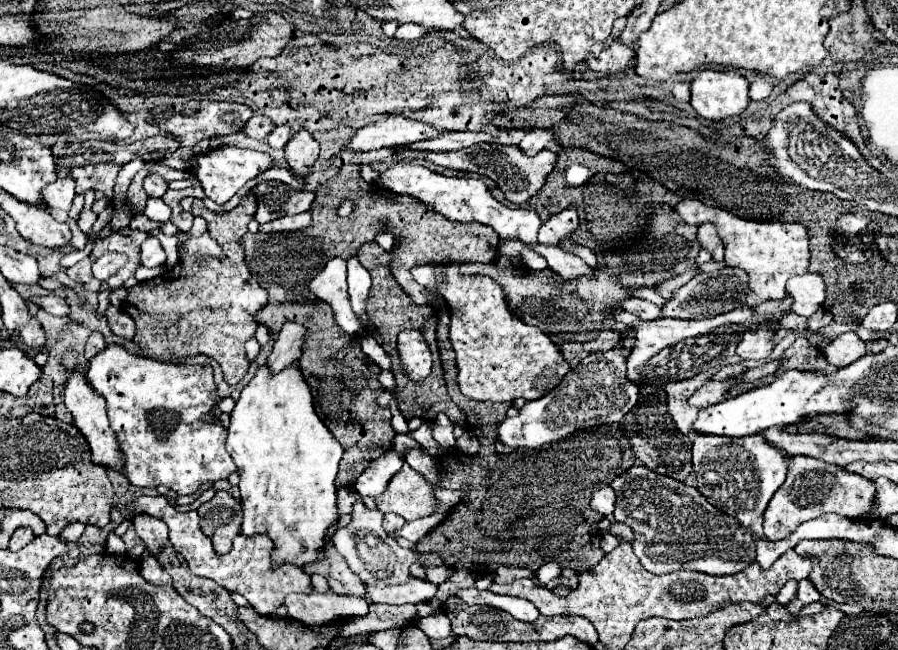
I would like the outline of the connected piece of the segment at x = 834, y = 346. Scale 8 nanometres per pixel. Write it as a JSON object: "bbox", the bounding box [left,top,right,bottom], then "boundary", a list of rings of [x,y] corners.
{"bbox":[825,332,865,368],"boundary":[[[845,332],[841,336],[837,336],[825,350],[825,358],[829,364],[843,368],[849,366],[851,362],[855,362],[857,358],[861,358],[865,354],[865,342],[855,334],[855,332]]]}

